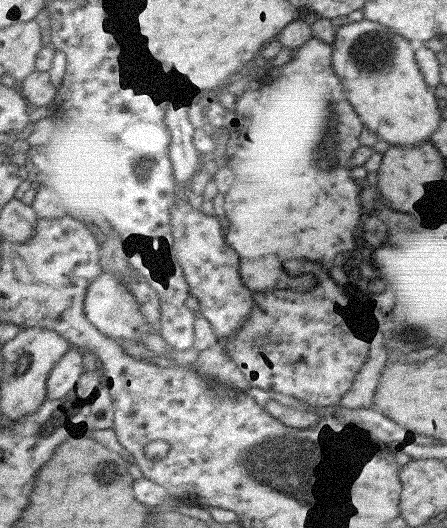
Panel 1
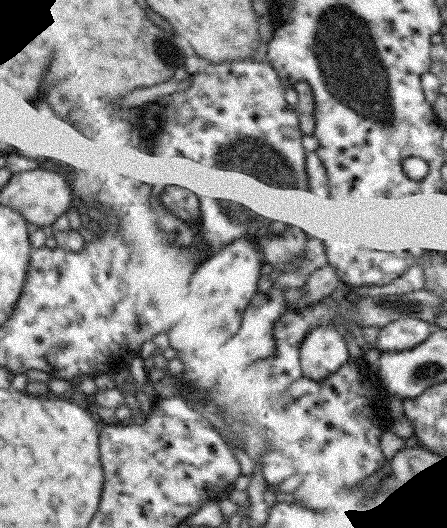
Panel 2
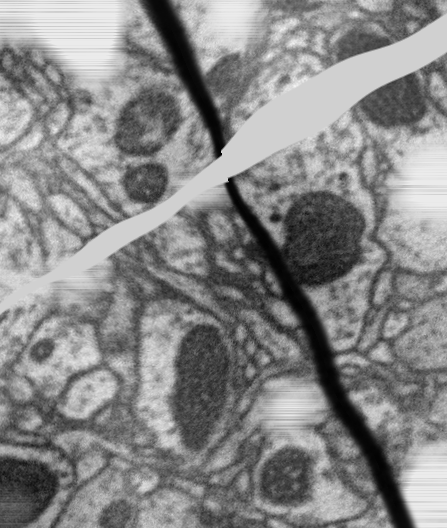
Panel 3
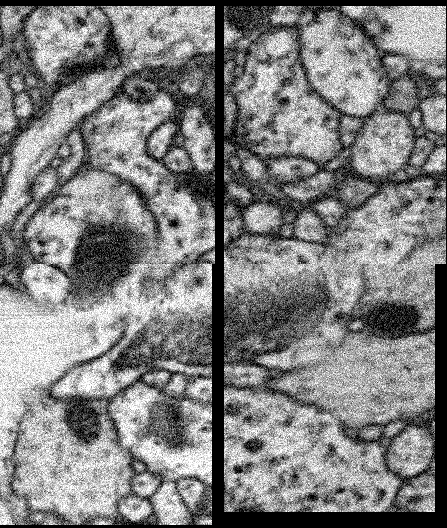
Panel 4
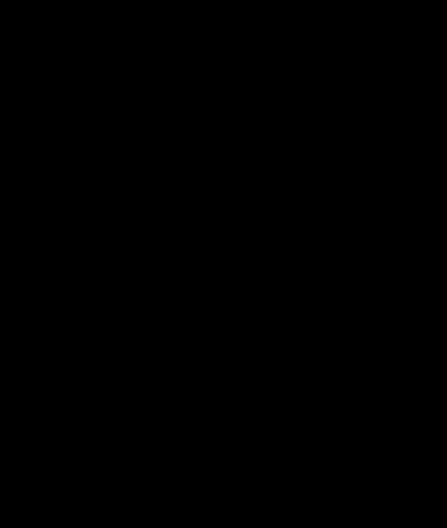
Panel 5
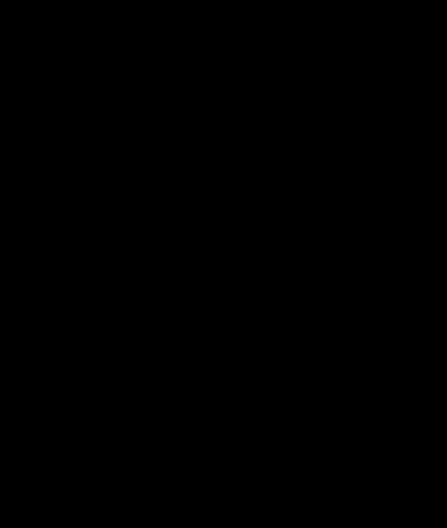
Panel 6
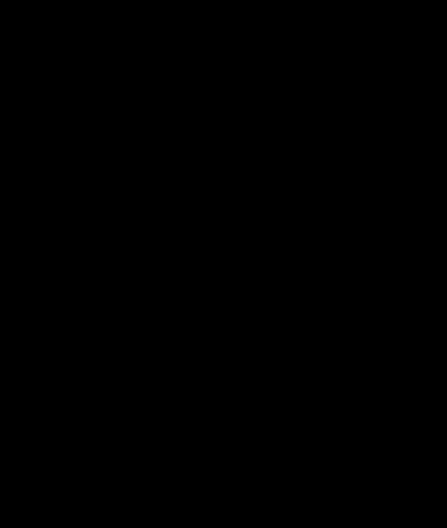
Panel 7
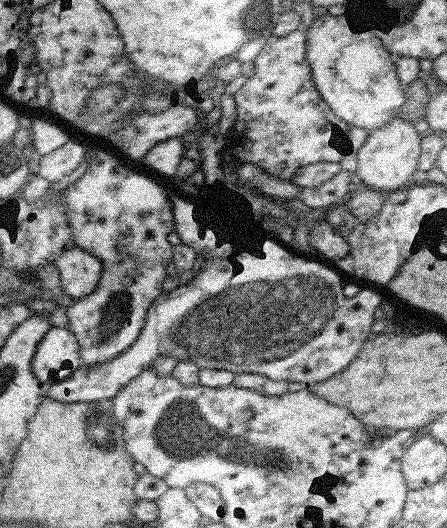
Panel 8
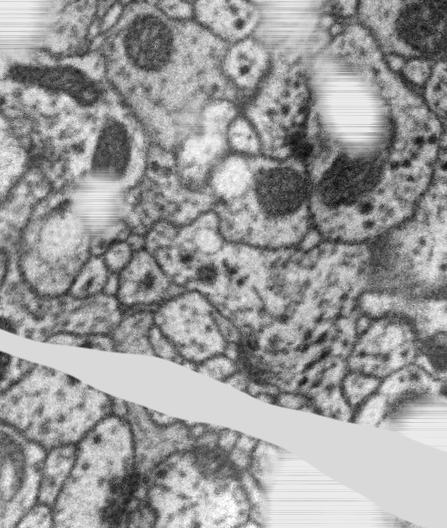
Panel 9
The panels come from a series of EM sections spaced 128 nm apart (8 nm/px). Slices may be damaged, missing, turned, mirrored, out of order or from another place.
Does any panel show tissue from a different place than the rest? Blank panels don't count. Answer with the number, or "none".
9

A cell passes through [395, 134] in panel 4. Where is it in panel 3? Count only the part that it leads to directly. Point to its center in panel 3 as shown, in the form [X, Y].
[428, 233]

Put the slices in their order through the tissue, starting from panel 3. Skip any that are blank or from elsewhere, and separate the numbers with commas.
3, 1, 2, 8, 4

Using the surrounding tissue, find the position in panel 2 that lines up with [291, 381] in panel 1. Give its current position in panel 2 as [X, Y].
[275, 115]

